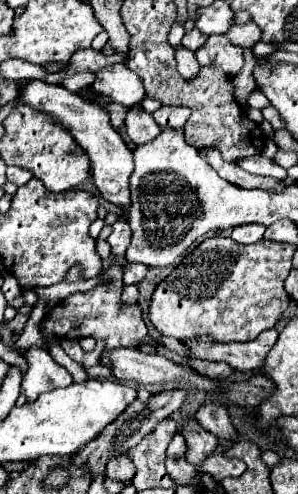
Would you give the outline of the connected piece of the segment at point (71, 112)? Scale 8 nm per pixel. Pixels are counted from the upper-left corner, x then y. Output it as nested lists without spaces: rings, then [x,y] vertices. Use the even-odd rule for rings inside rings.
[[[21,81],[19,91],[21,91],[19,99],[23,103],[51,113],[55,121],[59,121],[61,125],[65,125],[65,129],[69,129],[69,133],[75,137],[75,141],[85,149],[85,153],[91,159],[91,175],[103,199],[127,209],[131,205],[129,177],[133,173],[133,155],[125,145],[125,141],[121,139],[121,135],[113,129],[107,109],[97,103],[85,101],[77,93],[71,93],[61,85],[49,85],[45,81]]]

